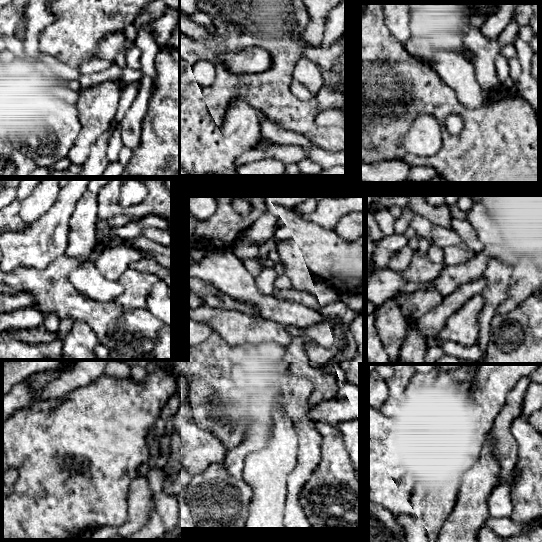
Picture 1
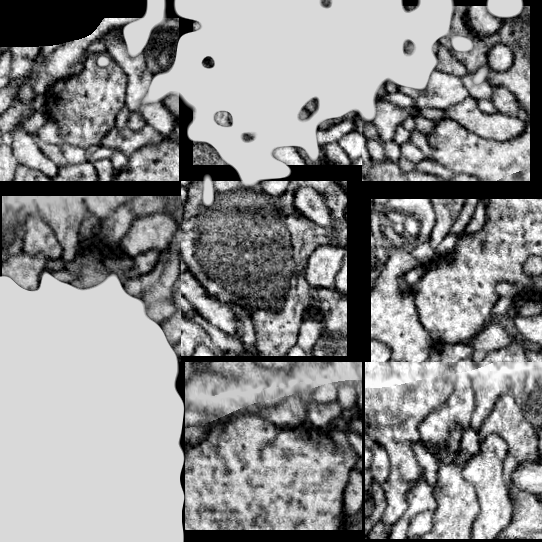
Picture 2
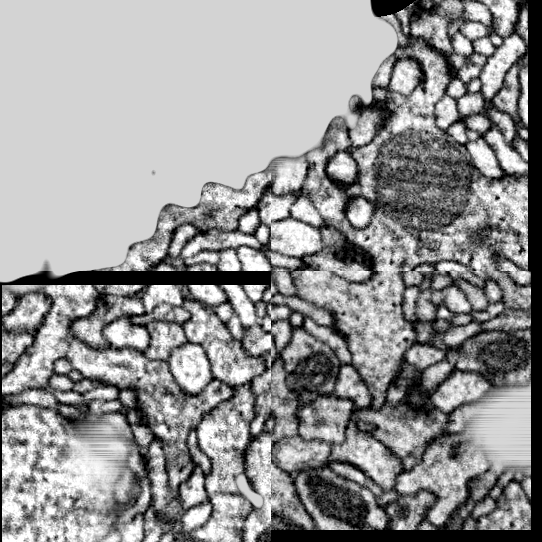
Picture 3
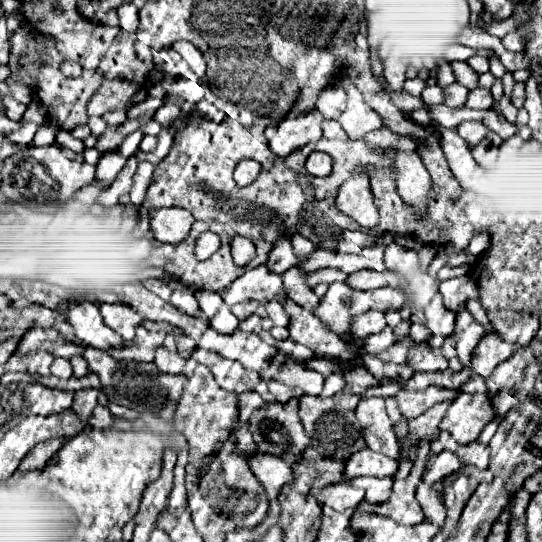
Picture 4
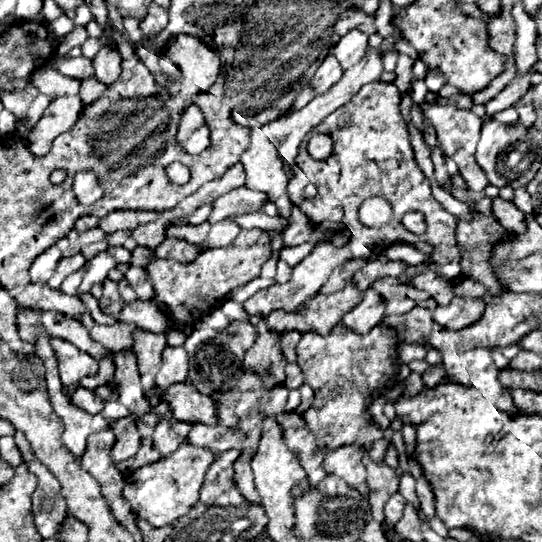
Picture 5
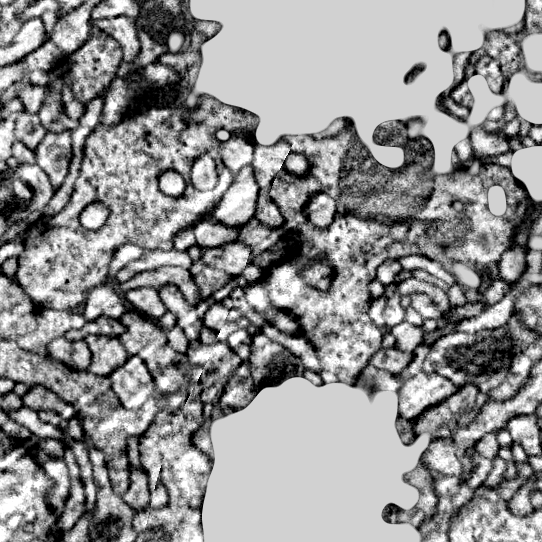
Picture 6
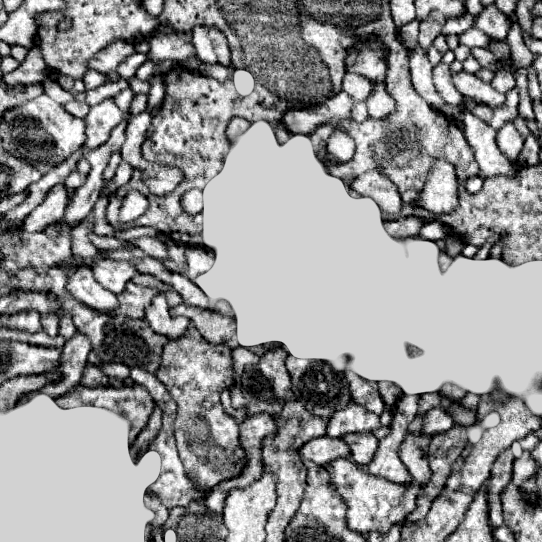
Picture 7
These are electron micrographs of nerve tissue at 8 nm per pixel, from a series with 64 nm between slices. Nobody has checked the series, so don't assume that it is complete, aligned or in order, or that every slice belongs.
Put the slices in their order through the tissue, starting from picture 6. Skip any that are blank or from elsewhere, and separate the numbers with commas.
6, 3, 2, 5, 1, 7, 4

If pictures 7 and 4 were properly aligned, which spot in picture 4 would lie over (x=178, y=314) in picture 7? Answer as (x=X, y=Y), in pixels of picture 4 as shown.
(x=187, y=359)

